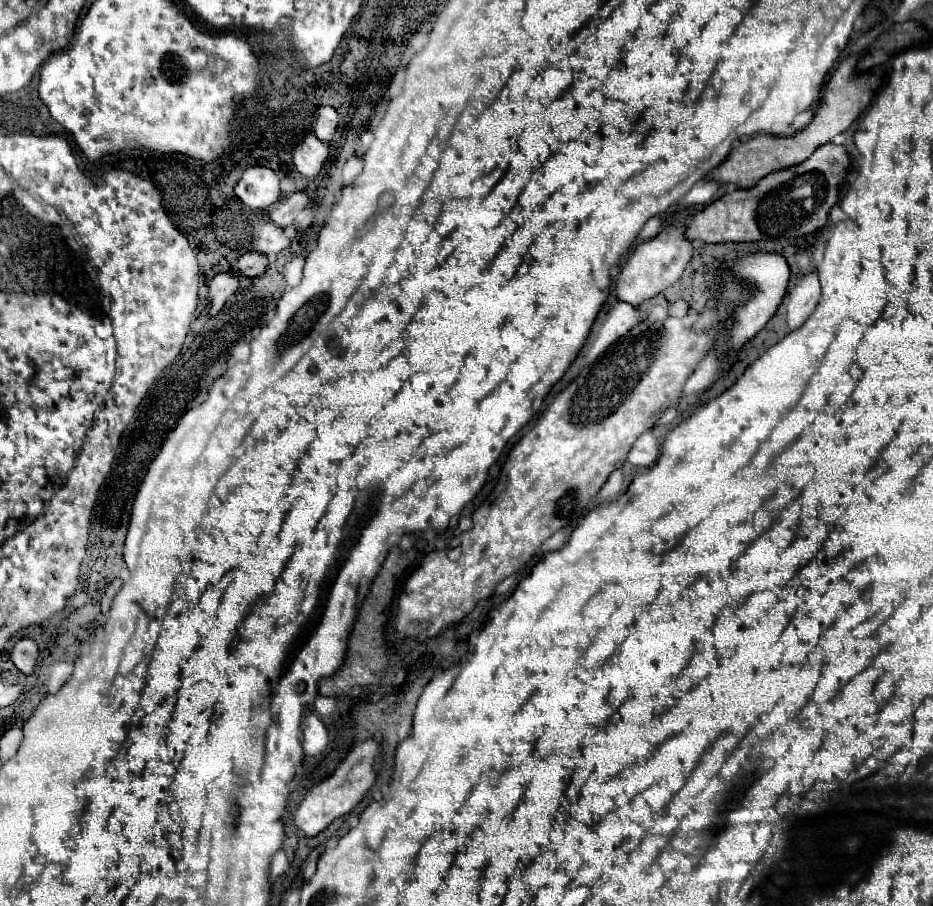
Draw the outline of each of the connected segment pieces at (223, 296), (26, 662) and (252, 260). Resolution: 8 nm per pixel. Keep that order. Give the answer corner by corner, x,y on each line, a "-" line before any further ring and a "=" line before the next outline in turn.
222,272
216,274
210,284
208,284
210,292
208,292
208,306
210,306
210,314
218,314
220,308
226,304
226,300
240,288
240,280
236,274
232,272
=
22,638
14,650
10,652
10,660
16,664
16,668
24,674
32,674
36,668
36,660
38,660
38,646
34,640
30,638
=
246,252
246,254
240,256
240,260
236,262
236,272
238,272
240,276
254,278
254,276
264,274
266,266
268,266
266,254
262,254
262,252

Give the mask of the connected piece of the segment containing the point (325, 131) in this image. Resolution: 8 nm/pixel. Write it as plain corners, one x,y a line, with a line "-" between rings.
322,106
320,112
318,112
314,134
322,142
328,142
328,140
332,140
336,128
338,128
338,112
334,108
330,108
330,106

